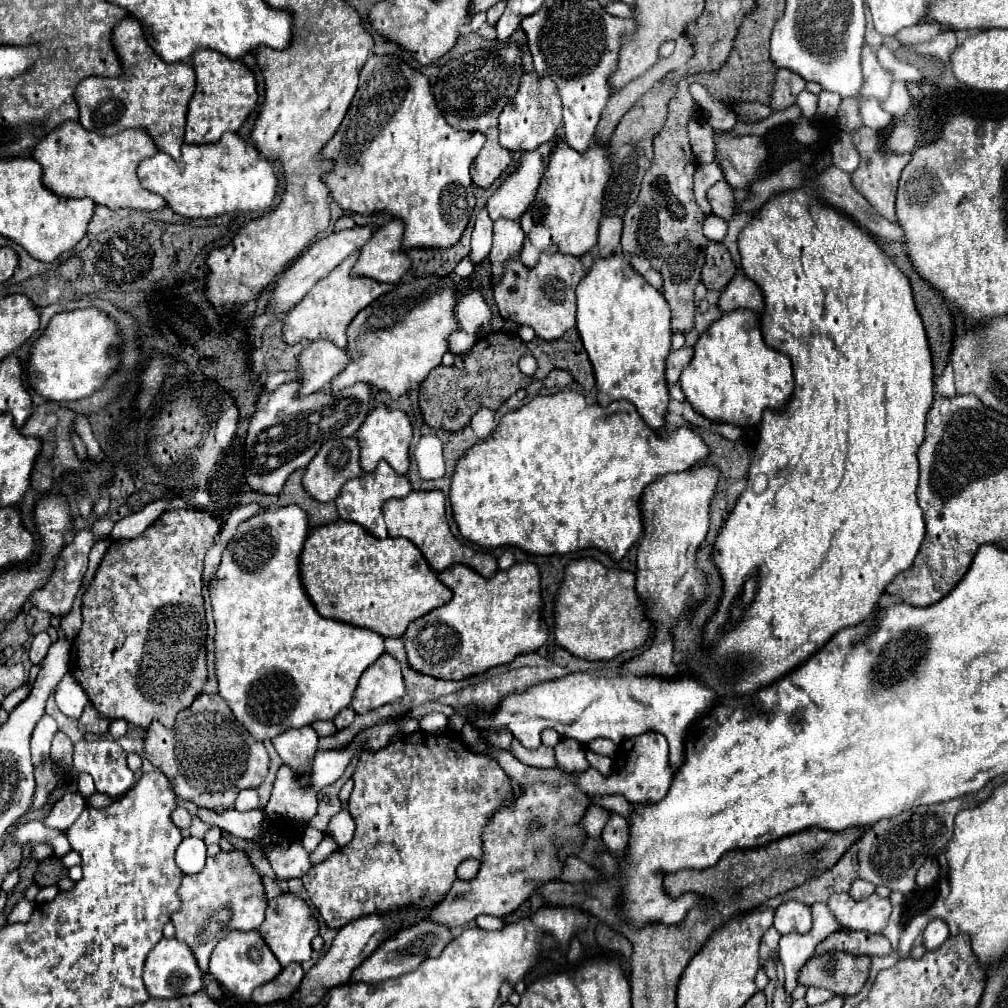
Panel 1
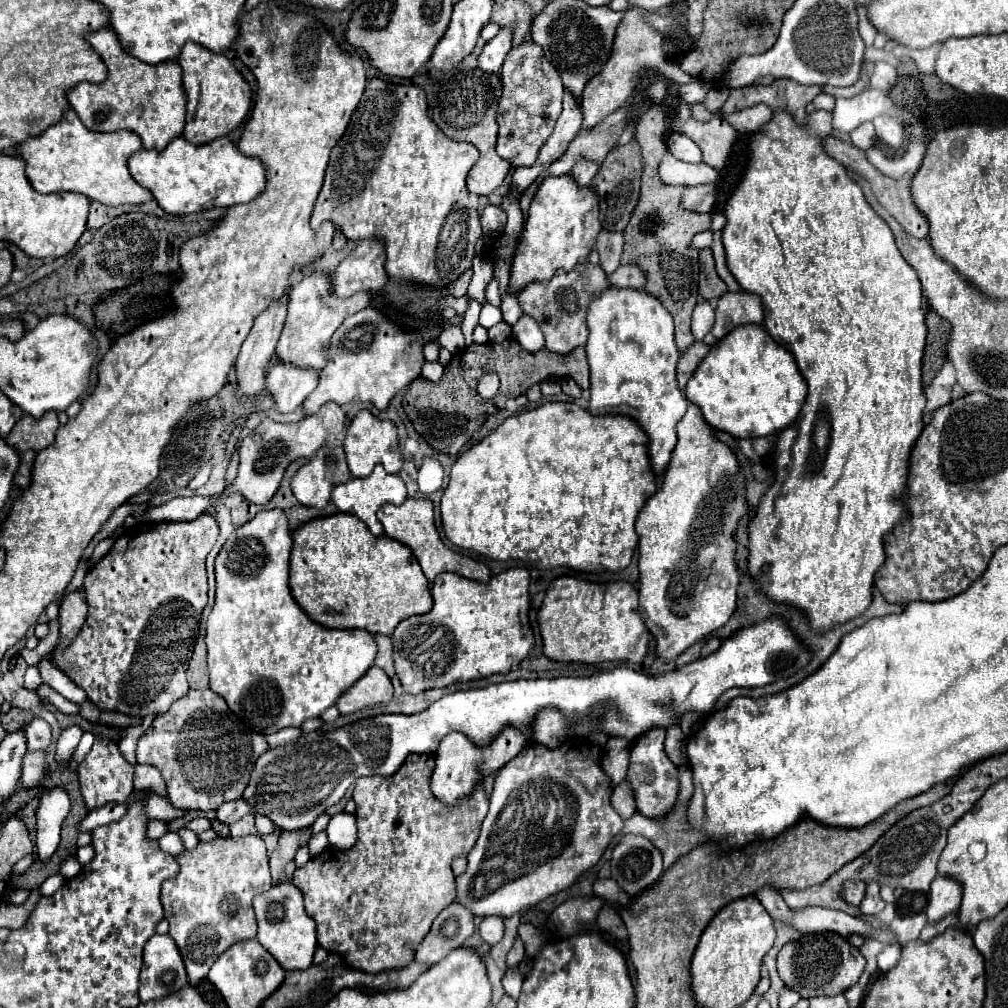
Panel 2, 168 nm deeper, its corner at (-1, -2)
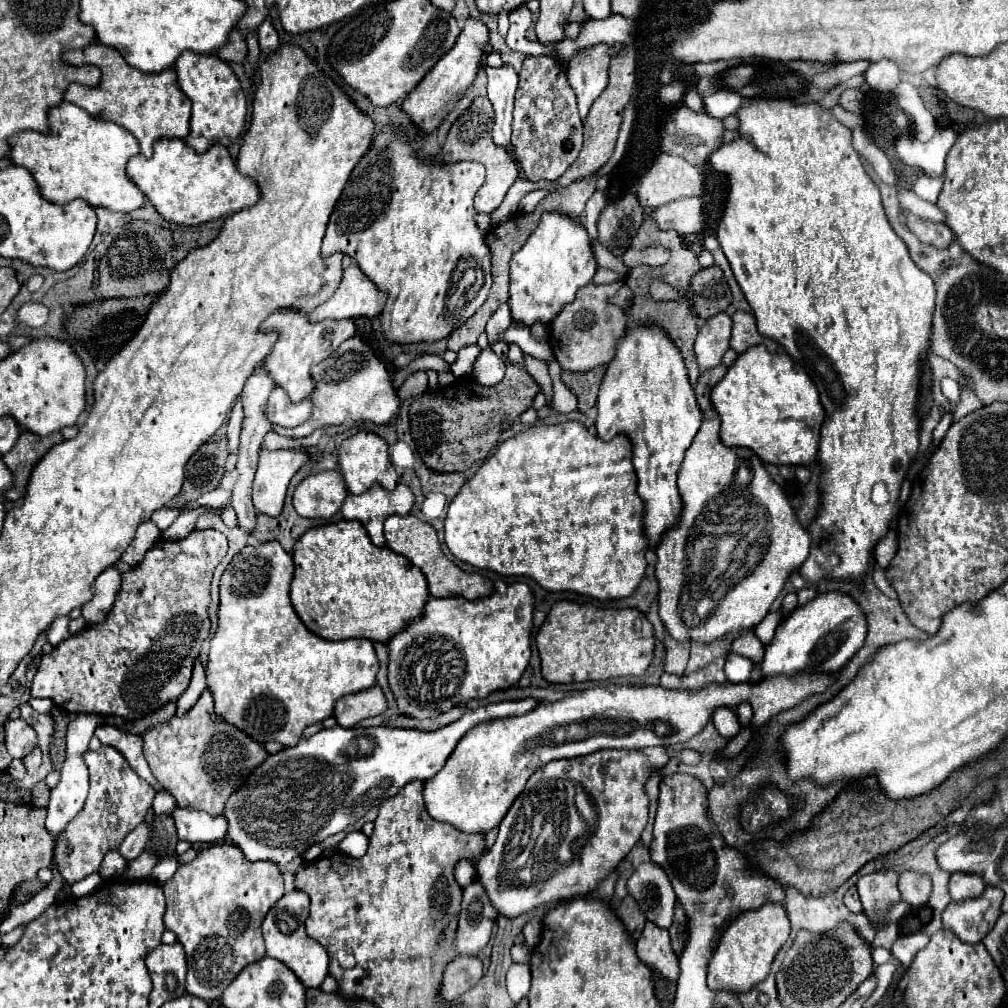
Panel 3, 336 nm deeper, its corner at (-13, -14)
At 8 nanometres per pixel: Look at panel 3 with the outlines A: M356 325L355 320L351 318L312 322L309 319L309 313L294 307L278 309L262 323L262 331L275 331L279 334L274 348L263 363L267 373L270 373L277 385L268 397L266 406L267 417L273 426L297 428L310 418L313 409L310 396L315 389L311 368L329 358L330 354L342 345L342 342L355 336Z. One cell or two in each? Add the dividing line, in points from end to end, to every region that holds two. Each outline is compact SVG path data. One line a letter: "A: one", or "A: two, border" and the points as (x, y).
A: two, border (277, 387), (280, 387), (292, 401), (300, 401), (305, 397), (309, 397)

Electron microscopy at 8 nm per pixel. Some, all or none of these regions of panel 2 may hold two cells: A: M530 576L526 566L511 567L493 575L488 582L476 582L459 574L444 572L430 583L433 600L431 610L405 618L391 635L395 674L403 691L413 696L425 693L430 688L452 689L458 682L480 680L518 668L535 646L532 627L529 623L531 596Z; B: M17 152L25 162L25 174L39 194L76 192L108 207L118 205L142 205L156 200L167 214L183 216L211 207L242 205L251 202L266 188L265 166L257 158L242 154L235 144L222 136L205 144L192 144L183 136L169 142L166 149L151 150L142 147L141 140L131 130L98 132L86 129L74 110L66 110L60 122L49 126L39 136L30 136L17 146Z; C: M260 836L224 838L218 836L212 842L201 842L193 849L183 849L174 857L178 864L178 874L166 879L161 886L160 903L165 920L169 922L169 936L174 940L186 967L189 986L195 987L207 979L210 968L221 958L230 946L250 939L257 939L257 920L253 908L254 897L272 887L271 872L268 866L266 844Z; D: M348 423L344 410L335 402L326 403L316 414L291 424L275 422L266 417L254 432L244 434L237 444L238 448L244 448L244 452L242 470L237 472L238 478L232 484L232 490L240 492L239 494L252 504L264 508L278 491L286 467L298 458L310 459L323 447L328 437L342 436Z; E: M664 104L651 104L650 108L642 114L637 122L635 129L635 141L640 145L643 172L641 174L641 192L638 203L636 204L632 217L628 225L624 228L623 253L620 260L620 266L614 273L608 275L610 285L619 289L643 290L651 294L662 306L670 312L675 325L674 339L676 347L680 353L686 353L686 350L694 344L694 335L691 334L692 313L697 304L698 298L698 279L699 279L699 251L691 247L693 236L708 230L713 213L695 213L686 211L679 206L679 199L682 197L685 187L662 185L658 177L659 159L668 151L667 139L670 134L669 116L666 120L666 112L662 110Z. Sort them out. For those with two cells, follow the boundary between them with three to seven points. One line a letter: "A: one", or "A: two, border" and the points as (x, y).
A: one
B: two, border (143, 147), (138, 149), (127, 160), (126, 164), (131, 177), (145, 187), (153, 199)
C: one
D: one
E: two, border (620, 265), (632, 264), (641, 271), (645, 276), (642, 285), (643, 289)

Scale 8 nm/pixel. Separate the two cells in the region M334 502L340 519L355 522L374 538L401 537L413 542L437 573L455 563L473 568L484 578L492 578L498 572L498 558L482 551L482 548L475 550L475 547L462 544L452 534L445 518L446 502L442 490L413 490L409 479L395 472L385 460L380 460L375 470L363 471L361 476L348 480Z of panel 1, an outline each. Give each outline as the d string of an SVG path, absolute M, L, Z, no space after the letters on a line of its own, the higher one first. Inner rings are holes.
M380 460L375 470L369 473L363 471L361 476L348 480L334 502L340 519L355 522L374 538L385 539L388 537L388 530L382 511L383 504L389 499L405 498L412 490L412 484L406 476L395 472L395 469L385 460Z
M412 490L405 498L387 500L382 506L384 521L388 530L388 537L407 538L413 542L425 560L429 561L434 571L441 572L455 563L465 564L479 572L484 578L492 578L498 572L497 559L493 554L475 550L475 547L466 546L452 534L450 525L445 518L445 494L442 490L429 491Z

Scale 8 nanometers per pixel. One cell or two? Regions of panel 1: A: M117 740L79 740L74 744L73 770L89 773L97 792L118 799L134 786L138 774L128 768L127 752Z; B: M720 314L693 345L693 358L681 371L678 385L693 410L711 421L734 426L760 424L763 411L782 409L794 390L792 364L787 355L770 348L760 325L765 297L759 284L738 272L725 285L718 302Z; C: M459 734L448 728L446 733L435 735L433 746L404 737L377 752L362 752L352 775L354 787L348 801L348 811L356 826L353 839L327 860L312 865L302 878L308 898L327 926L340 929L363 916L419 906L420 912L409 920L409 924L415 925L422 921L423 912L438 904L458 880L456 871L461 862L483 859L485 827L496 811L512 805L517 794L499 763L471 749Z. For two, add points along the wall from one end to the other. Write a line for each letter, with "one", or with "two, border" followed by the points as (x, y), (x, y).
A: one
B: two, border (722, 313), (738, 308), (747, 308), (753, 310), (758, 316)
C: one

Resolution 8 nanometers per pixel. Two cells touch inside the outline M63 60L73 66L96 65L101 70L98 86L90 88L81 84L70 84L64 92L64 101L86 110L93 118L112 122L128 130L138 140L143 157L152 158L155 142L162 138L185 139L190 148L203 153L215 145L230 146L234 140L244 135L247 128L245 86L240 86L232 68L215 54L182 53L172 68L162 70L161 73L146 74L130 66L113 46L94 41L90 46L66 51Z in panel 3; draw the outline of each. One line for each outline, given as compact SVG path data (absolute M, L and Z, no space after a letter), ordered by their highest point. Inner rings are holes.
M94 41L90 46L76 50L66 51L63 60L73 66L96 65L101 70L101 81L95 88L82 86L81 84L70 84L64 92L64 101L86 110L91 117L103 121L112 122L128 130L138 140L143 157L152 158L155 142L162 138L185 139L190 134L190 118L192 103L188 96L182 92L178 84L178 75L175 68L162 70L161 73L146 74L130 66L124 57L113 46L105 46Z
M187 52L178 57L173 68L176 69L180 89L192 103L190 134L185 138L190 148L203 153L215 145L230 146L234 140L244 135L247 128L245 86L240 86L239 79L227 62L215 54Z

